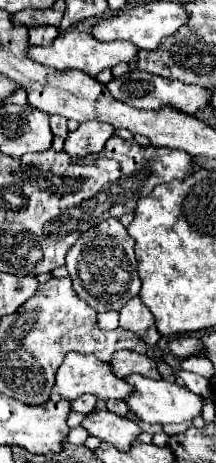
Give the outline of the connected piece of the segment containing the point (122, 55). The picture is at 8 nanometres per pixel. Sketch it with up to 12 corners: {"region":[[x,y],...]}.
{"region":[[60,32],[28,58],[58,72],[88,76],[138,52],[128,42],[98,42],[88,32]]}

